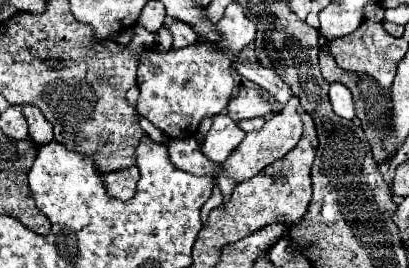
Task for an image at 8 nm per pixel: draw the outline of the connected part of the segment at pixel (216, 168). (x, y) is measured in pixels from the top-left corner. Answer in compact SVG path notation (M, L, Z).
M195 138L169 140L167 146L171 162L183 172L191 172L195 176L217 176L219 172L223 172L223 164L211 162L207 156L203 156L201 146Z

